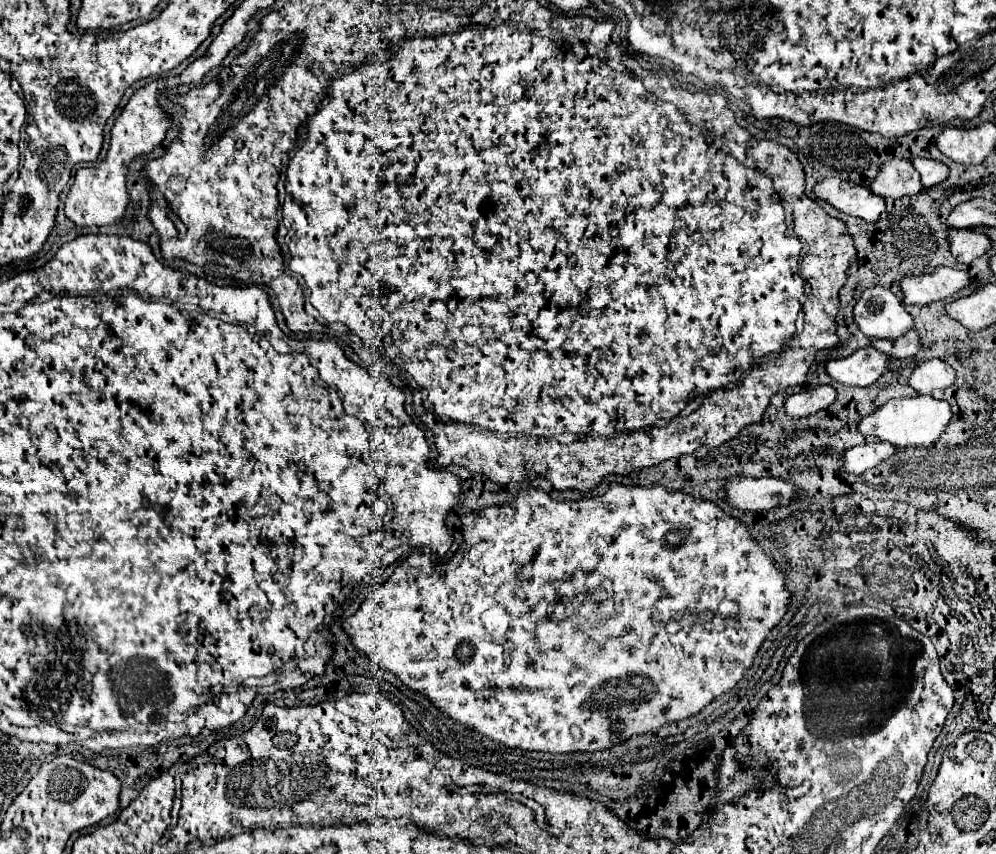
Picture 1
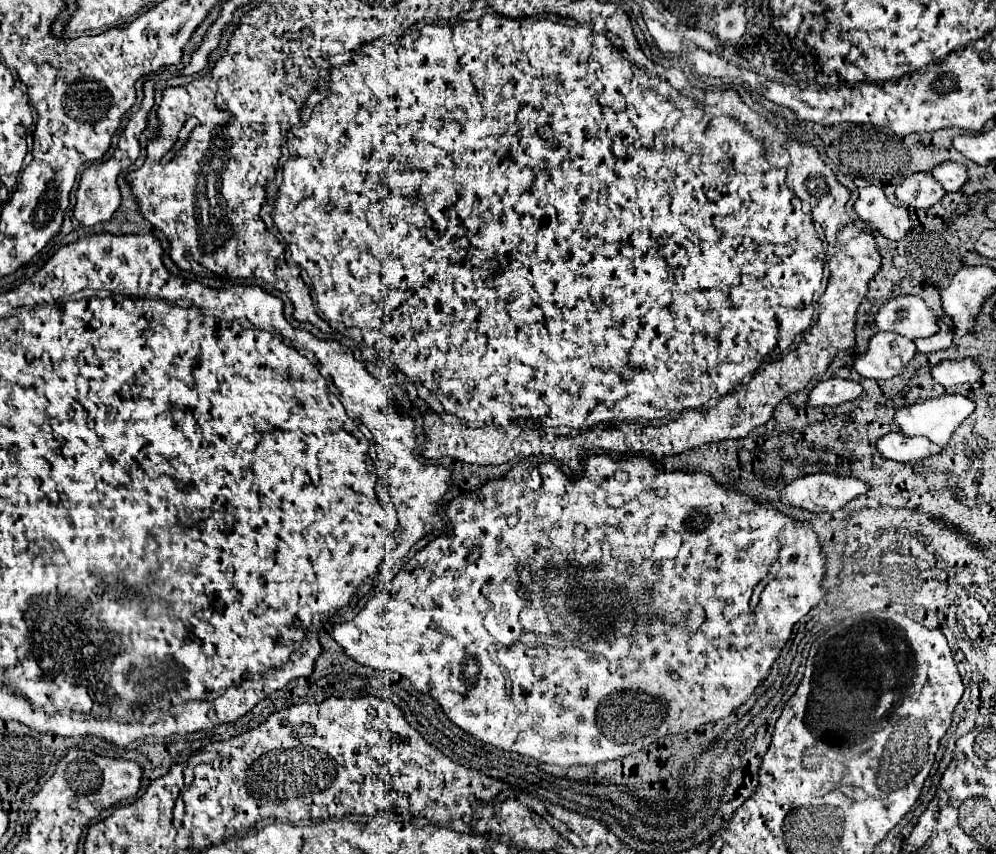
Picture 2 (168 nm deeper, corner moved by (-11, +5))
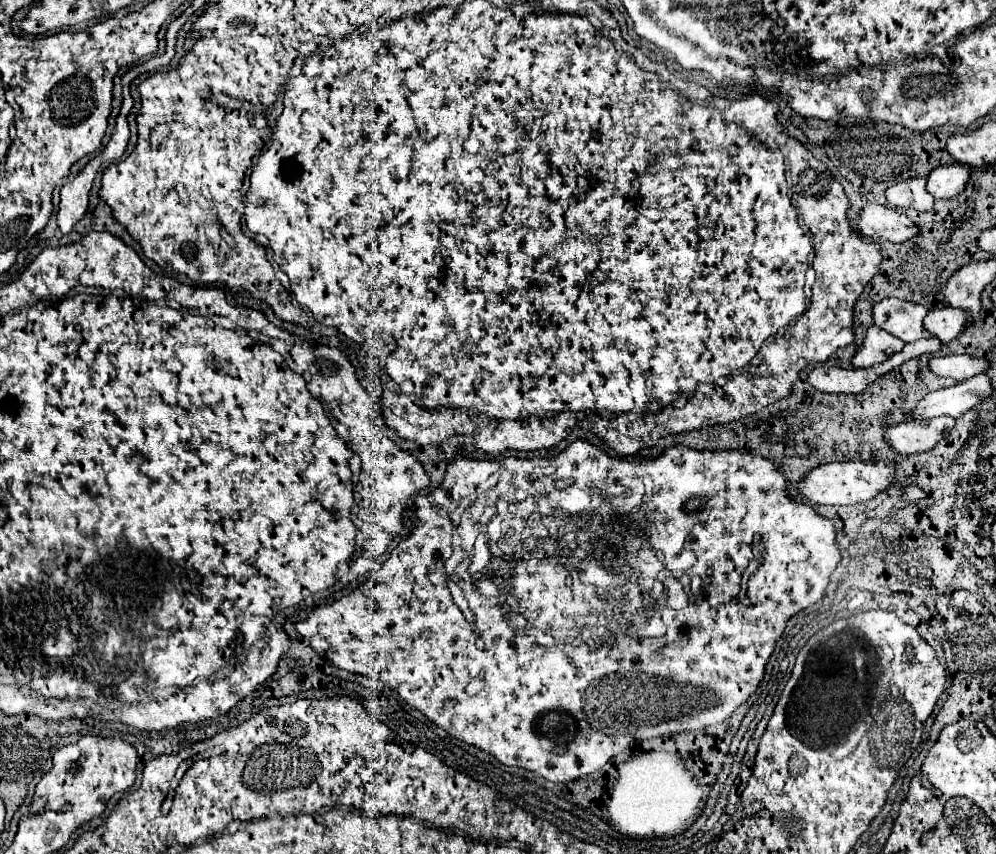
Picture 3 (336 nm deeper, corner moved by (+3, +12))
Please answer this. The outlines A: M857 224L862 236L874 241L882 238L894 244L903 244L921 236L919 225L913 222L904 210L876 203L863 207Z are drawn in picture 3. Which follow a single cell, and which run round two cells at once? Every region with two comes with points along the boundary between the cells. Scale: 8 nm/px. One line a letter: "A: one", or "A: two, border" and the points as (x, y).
A: one

